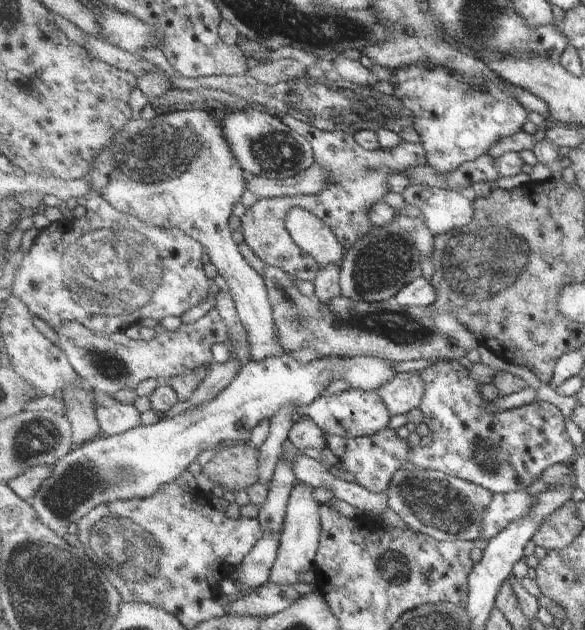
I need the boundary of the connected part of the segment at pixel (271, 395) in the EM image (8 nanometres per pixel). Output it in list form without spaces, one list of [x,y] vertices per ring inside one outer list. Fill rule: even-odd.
[[[290,353],[281,356],[268,356],[262,361],[251,361],[242,366],[237,378],[215,400],[209,401],[201,408],[180,414],[176,417],[160,419],[155,424],[140,426],[136,429],[118,434],[103,434],[98,439],[74,447],[72,453],[60,458],[55,465],[53,475],[44,484],[41,491],[31,500],[38,512],[42,524],[52,528],[62,536],[67,536],[70,524],[78,524],[90,511],[101,505],[116,501],[128,501],[136,498],[153,496],[167,483],[177,480],[192,462],[197,462],[200,451],[216,448],[220,443],[228,441],[247,443],[254,428],[264,420],[278,415],[287,405],[310,405],[326,395],[326,388],[332,382],[346,381],[351,389],[378,391],[388,385],[396,376],[396,370],[389,359],[358,355],[357,357],[320,357],[310,363],[299,362]]]

